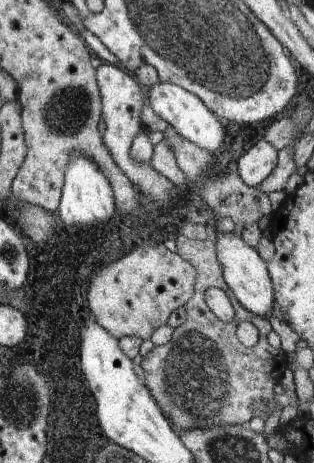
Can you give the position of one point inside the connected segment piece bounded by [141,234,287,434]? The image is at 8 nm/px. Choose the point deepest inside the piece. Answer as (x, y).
(204, 377)

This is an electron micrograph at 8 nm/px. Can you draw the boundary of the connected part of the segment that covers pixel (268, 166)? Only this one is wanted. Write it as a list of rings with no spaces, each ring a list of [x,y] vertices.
[[[265,139],[256,142],[238,160],[237,174],[248,187],[260,187],[260,184],[276,169],[277,152]]]

